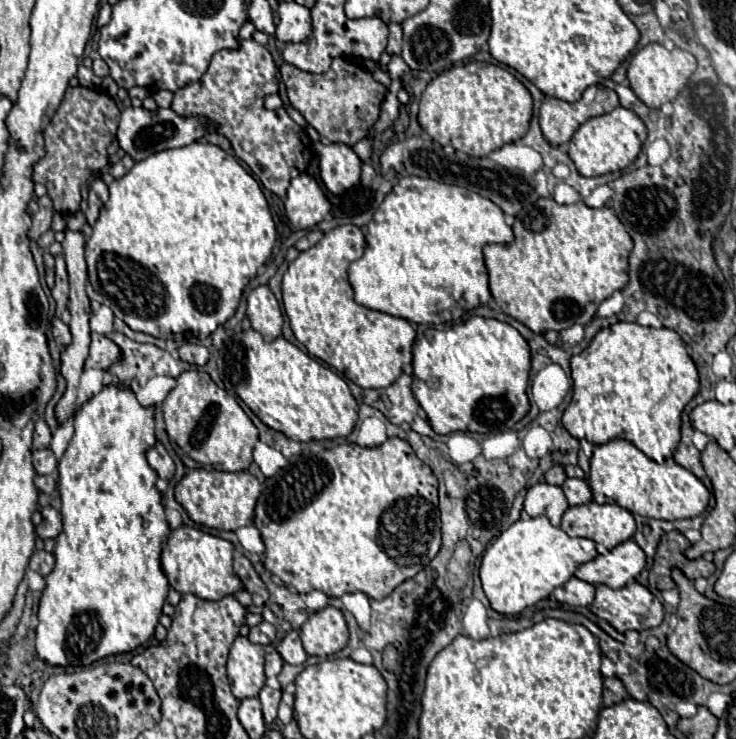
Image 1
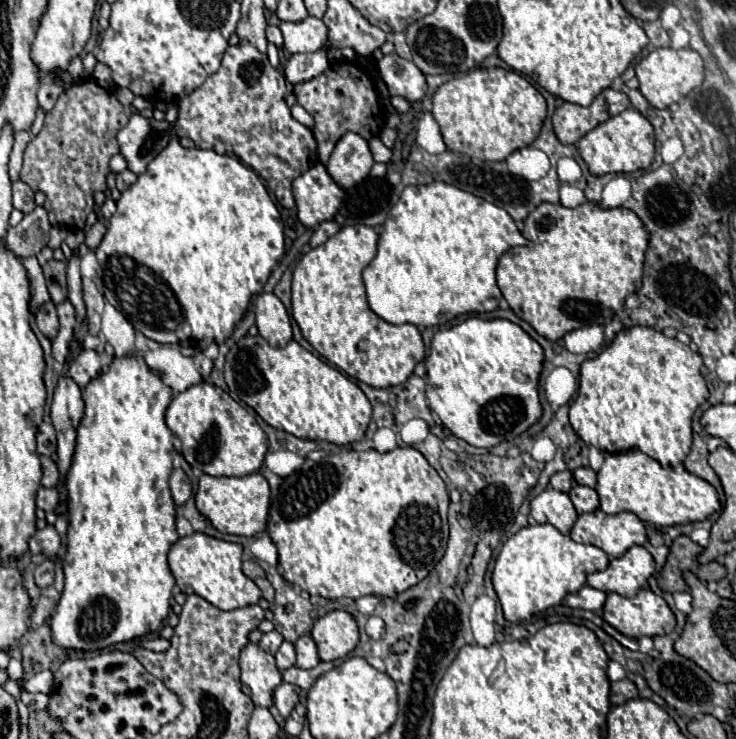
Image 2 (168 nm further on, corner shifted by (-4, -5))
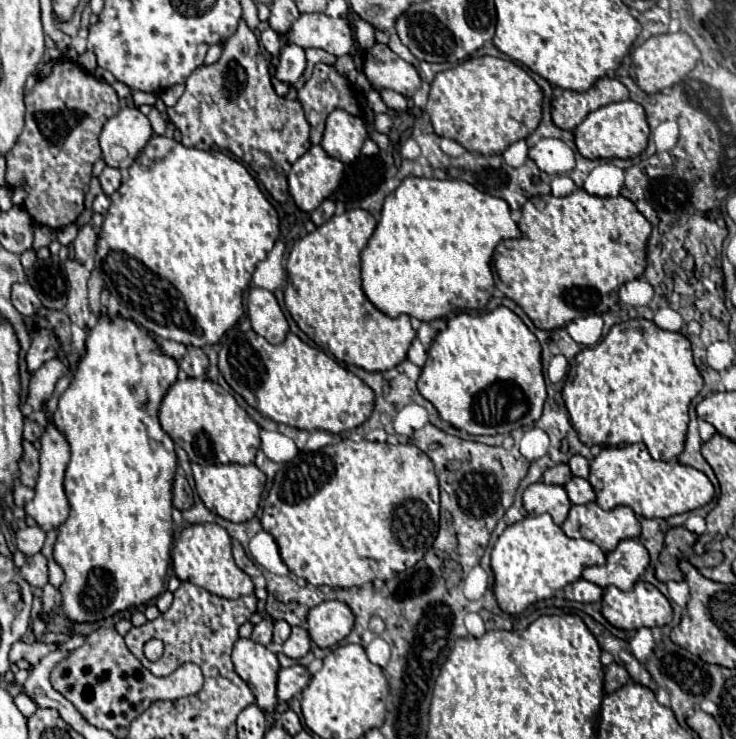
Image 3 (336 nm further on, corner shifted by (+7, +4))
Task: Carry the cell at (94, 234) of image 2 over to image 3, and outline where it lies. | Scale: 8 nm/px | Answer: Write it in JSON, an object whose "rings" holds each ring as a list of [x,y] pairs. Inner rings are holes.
{"rings":[[[85,224],[79,228],[79,234],[73,242],[75,246],[75,258],[79,262],[87,262],[89,256],[93,256],[95,252],[95,240],[97,240],[97,232],[91,228],[91,224]]]}

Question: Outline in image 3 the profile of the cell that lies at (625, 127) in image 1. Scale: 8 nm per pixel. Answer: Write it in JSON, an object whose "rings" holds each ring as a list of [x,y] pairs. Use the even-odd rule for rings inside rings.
{"rings":[[[623,100],[623,102],[613,102],[607,106],[597,108],[591,112],[575,130],[575,144],[581,156],[589,160],[597,158],[637,158],[645,152],[647,148],[647,138],[649,138],[649,126],[645,120],[645,110],[641,104],[633,100]]]}

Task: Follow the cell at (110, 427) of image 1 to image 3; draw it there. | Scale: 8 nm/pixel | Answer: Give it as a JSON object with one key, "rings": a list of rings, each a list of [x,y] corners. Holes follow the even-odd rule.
{"rings":[[[105,314],[99,316],[95,328],[89,332],[85,346],[87,346],[87,352],[79,360],[75,378],[71,380],[69,388],[61,394],[59,406],[53,414],[53,420],[55,420],[57,428],[65,432],[67,440],[69,440],[69,446],[71,446],[71,460],[69,460],[67,470],[65,470],[65,494],[67,494],[67,500],[69,500],[69,506],[71,506],[71,514],[69,514],[67,522],[63,522],[57,528],[59,536],[57,536],[57,542],[55,542],[55,548],[53,548],[53,558],[65,572],[65,582],[59,586],[59,592],[63,596],[61,616],[65,616],[71,622],[79,622],[79,624],[81,622],[99,622],[103,618],[111,618],[111,616],[119,614],[121,610],[145,606],[163,592],[167,566],[171,562],[171,556],[169,556],[171,544],[173,544],[173,520],[171,520],[171,486],[173,484],[171,484],[171,480],[173,480],[175,466],[177,466],[173,440],[169,438],[167,432],[163,432],[163,428],[159,424],[159,418],[157,418],[161,398],[165,396],[167,388],[177,380],[177,372],[179,372],[177,362],[173,358],[167,358],[167,356],[159,354],[157,342],[151,336],[143,334],[137,328],[135,322],[125,320],[125,318],[109,320]]]}

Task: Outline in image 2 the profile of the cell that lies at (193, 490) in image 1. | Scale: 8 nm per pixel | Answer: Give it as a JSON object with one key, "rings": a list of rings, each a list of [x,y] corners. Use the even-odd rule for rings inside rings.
{"rings":[[[250,473],[244,477],[212,477],[212,475],[200,477],[196,507],[222,533],[246,537],[262,533],[266,529],[268,505],[270,505],[270,485],[260,473]]]}

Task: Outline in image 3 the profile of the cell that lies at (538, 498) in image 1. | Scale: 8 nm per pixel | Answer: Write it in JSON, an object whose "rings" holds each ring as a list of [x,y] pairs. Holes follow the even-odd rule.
{"rings":[[[535,482],[525,488],[523,492],[523,508],[527,514],[551,514],[555,524],[563,524],[569,514],[571,502],[563,486],[551,486],[543,482]]]}

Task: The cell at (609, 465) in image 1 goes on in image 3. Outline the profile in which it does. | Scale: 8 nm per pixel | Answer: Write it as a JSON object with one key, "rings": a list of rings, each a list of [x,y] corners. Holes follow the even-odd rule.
{"rings":[[[643,444],[603,448],[591,462],[589,484],[597,494],[595,502],[603,510],[623,504],[643,518],[669,518],[675,514],[685,514],[709,504],[715,494],[713,484],[703,472],[679,462],[653,460]]]}

